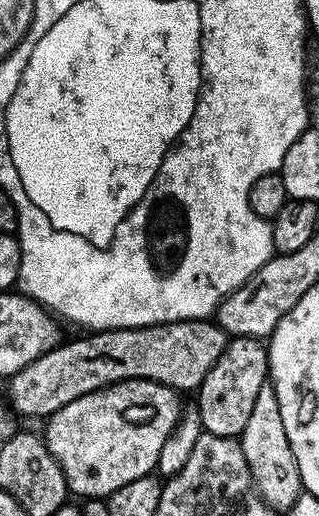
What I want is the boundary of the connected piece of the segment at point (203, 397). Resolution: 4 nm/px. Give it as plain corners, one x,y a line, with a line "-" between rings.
236,336
228,339
225,350
209,370
197,389
197,407
201,414
203,431
218,436
242,437
245,422
257,403
261,386
269,380
268,345
254,336

